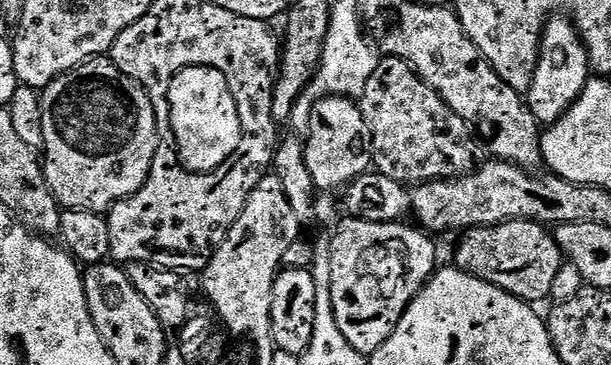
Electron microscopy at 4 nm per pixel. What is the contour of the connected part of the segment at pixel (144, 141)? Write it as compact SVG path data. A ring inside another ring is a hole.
M93 59L63 73L40 93L42 103L42 166L45 183L64 209L107 214L117 201L133 197L146 183L154 161L156 119L146 91L134 79L124 77L111 60Z

